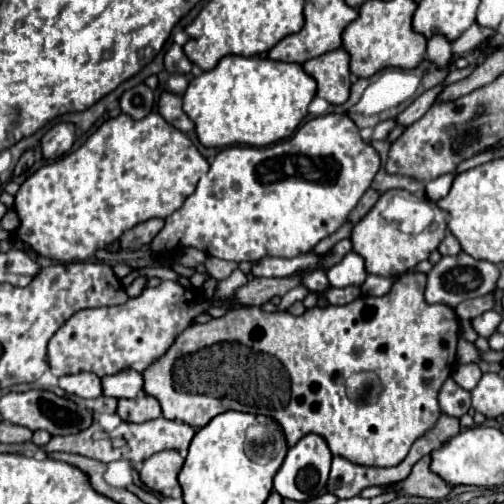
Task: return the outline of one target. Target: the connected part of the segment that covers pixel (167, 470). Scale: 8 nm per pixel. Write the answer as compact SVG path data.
M162 450L148 460L144 460L140 470L140 480L156 490L160 496L182 498L182 488L178 484L178 472L184 464L184 458L176 450Z

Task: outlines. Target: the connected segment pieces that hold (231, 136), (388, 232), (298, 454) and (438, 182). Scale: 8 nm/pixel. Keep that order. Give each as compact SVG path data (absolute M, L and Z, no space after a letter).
M224 56L214 70L202 72L184 92L184 112L196 126L196 136L206 148L224 148L234 144L268 146L288 138L308 114L308 104L316 96L316 80L300 64L276 62L266 56Z
M390 190L384 192L380 196L380 200L374 204L374 208L352 228L350 240L352 240L352 252L356 252L358 256L364 258L364 266L368 274L378 274L378 276L398 276L404 274L406 270L410 270L412 266L416 266L418 262L426 260L430 256L432 250L438 248L440 240L446 234L446 214L442 210L436 208L436 218L434 222L422 232L422 234L404 234L398 230L398 226L394 222L386 222L380 212L386 208L386 202L390 196L402 196L402 198L410 198L412 194L406 190Z
M306 434L288 450L284 464L280 466L280 470L274 476L274 490L282 498L290 498L290 500L298 500L298 502L316 498L328 482L330 462L332 462L332 452L330 452L326 440L318 434Z
M444 174L444 176L438 176L436 180L426 182L426 194L428 194L428 198L432 202L436 202L442 196L446 196L448 190L450 190L450 186L452 186L452 178L454 178L454 174Z

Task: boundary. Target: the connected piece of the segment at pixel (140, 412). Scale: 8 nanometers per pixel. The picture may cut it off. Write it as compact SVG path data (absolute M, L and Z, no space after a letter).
M140 392L136 398L118 400L116 414L122 418L122 422L146 422L162 416L162 410L158 406L158 400Z

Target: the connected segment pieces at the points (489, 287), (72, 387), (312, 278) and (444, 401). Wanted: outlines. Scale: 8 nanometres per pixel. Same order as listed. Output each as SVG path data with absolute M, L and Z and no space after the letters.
M460 252L454 256L442 256L440 262L432 266L432 270L426 274L426 290L424 298L428 304L446 304L450 308L456 308L464 300L472 300L478 296L486 296L496 290L496 280L500 276L500 270L494 262L486 260L474 260L466 252Z
M78 372L78 374L64 374L58 378L58 386L68 394L76 394L80 398L98 398L102 396L100 378L92 372Z
M314 270L310 274L304 274L302 276L302 286L306 286L312 292L324 292L324 290L330 288L326 272L322 272L322 270Z
M448 378L438 394L438 402L444 414L460 418L468 412L470 408L470 392L460 388L452 378Z

